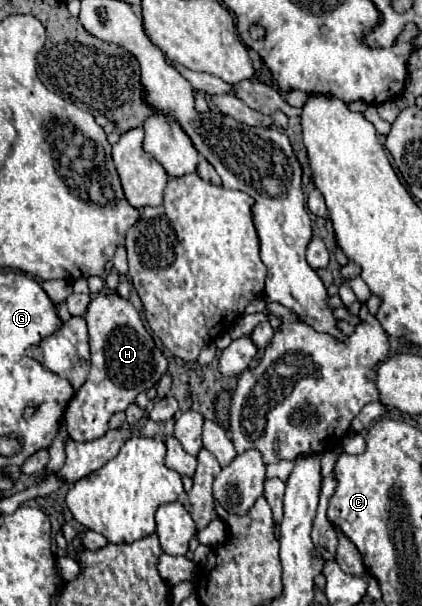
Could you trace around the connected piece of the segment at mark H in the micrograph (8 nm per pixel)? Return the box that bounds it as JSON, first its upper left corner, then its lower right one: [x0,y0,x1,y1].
[67,292,167,442]

